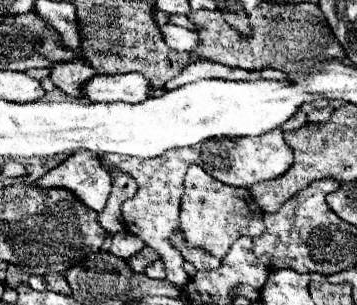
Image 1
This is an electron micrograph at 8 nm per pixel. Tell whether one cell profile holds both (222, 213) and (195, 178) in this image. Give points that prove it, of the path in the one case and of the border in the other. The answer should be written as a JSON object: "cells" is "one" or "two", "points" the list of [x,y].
{"cells":"one","points":[[210,198]]}

